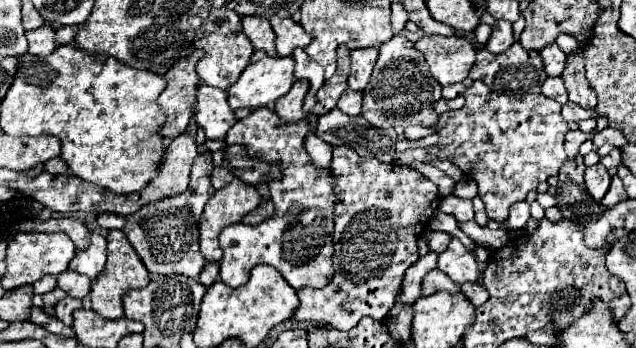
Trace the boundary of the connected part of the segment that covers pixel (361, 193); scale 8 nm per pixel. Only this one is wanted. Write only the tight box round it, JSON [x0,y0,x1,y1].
[295,146,439,330]

